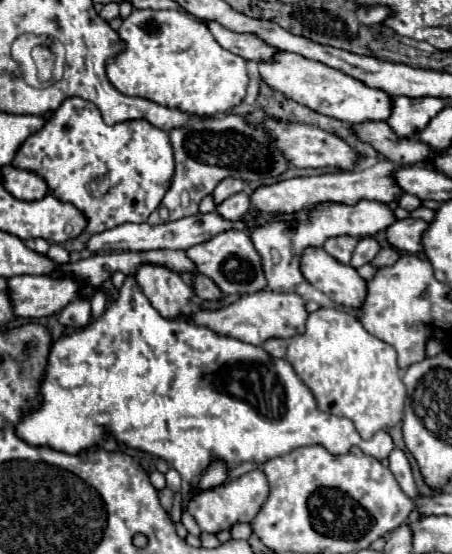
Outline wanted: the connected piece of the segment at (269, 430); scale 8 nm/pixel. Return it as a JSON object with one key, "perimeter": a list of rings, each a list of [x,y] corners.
{"perimeter":[[[135,277],[125,279],[117,301],[107,307],[99,319],[53,343],[39,391],[41,403],[39,407],[25,411],[21,423],[17,423],[17,437],[33,447],[53,447],[55,451],[79,455],[81,451],[101,447],[101,443],[113,435],[115,441],[131,449],[165,459],[181,473],[181,507],[187,507],[189,503],[193,477],[197,477],[213,459],[223,459],[227,465],[243,461],[265,463],[297,447],[309,445],[321,445],[333,455],[347,453],[357,445],[365,455],[385,459],[395,447],[387,431],[377,431],[373,439],[363,441],[349,419],[321,413],[313,393],[297,377],[287,359],[273,359],[263,347],[219,335],[207,327],[179,319],[163,319],[141,293]]]}

